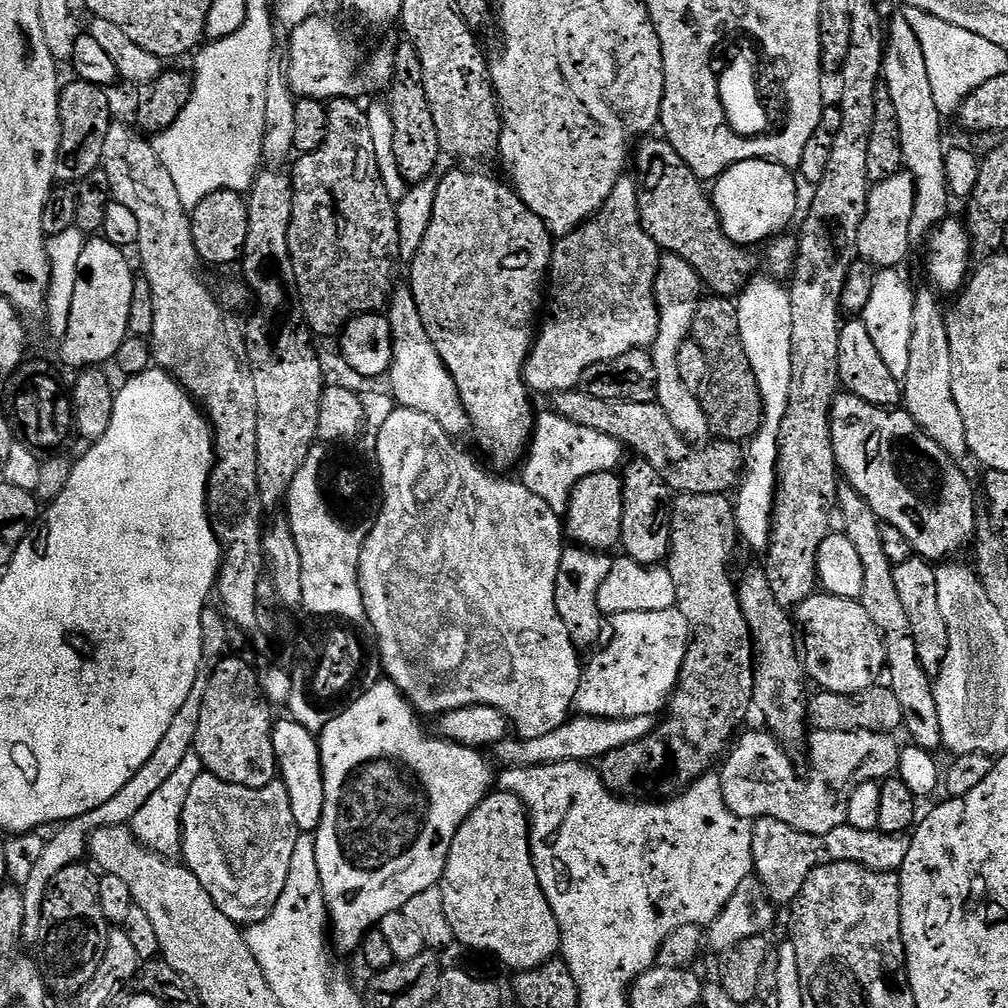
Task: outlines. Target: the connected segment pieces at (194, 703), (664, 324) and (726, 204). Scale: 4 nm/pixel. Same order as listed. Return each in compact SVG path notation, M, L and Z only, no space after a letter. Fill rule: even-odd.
M204 607L200 617L202 618L202 662L198 670L198 678L190 690L190 698L186 698L186 702L182 702L182 710L178 710L178 714L174 714L165 737L158 744L158 750L154 750L154 754L150 756L150 762L146 762L146 766L142 766L142 770L126 786L122 786L122 790L118 790L118 794L114 794L114 798L110 798L110 802L106 802L106 806L98 806L98 810L94 810L90 814L82 814L78 818L59 825L53 831L56 833L47 837L46 850L42 850L42 855L38 857L38 863L34 866L30 878L26 878L26 882L22 885L26 902L23 935L25 941L41 939L42 906L46 898L46 890L50 886L54 874L66 870L66 866L81 863L89 855L88 841L93 832L97 832L100 828L109 828L119 824L131 825L134 814L138 814L138 810L142 810L142 806L146 806L147 800L170 779L170 774L174 774L174 770L178 770L182 758L186 758L186 754L190 754L195 749L198 718L202 718L202 698L206 698L206 686L210 682L218 662L223 660L229 651L228 631L230 631L230 625L219 607Z
M661 255L660 269L656 275L654 294L656 309L660 315L658 322L658 338L650 349L654 370L658 373L655 403L666 410L666 418L670 418L674 430L682 438L686 438L693 446L700 446L709 439L708 419L701 397L686 390L686 382L682 382L682 370L678 370L678 350L688 341L692 334L692 323L702 299L700 275L686 262L677 256Z
M747 160L730 166L710 188L722 230L741 246L763 245L781 235L796 216L796 184L793 169L773 160Z

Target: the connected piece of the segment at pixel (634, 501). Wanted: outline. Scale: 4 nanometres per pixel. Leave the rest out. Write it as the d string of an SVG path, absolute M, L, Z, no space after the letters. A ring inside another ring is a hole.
M639 458L629 459L622 468L622 534L619 547L629 560L649 566L660 566L672 548L672 501L674 493L665 484L662 474Z

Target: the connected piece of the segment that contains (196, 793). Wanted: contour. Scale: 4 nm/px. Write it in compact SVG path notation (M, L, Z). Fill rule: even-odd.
M205 771L198 778L198 782L194 782L194 786L190 788L190 798L186 800L186 806L182 814L182 860L198 878L198 882L202 882L206 894L210 894L210 898L214 898L218 910L222 910L222 914L226 914L226 918L230 918L238 926L260 924L270 915L272 907L278 902L278 898L282 898L284 874L290 870L290 858L294 854L297 835L298 829L295 824L294 813L284 783L273 782L267 784L265 788L247 788L246 786L234 786L230 782L212 776Z

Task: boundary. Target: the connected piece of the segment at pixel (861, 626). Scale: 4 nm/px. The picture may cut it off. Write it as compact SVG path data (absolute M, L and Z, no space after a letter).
M817 594L794 609L794 620L802 633L804 671L817 689L858 694L877 687L876 679L885 671L887 654L878 626L874 626L859 600Z

